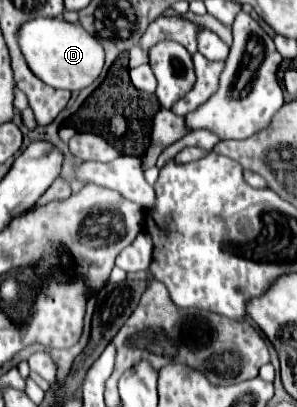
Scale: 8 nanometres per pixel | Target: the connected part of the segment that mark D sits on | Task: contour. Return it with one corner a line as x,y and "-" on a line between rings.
33,18
19,28
17,38
21,54
31,72
51,88
79,92
101,74
105,62
103,48
79,24
65,22
63,18

